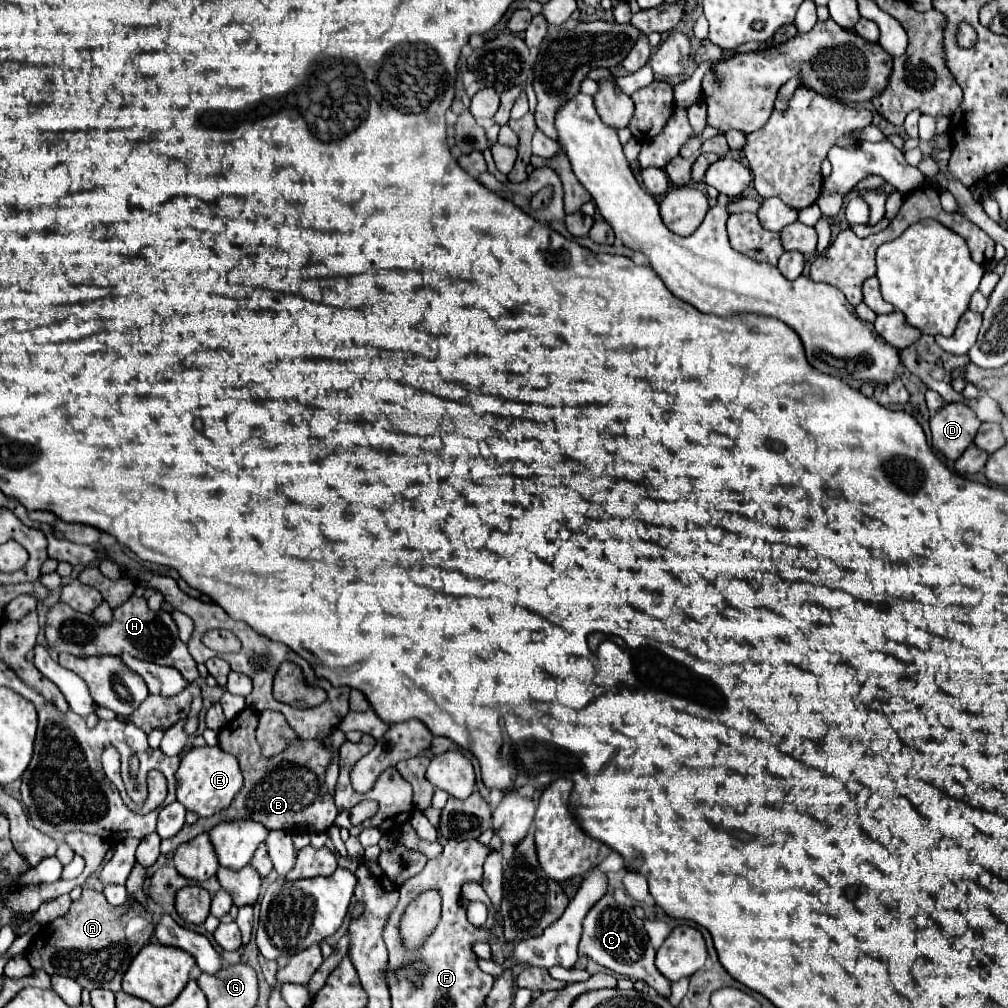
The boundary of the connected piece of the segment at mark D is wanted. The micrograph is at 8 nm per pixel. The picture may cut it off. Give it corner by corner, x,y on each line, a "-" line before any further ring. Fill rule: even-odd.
946,404
930,418
932,446
954,462
974,442
978,428
980,420
970,406

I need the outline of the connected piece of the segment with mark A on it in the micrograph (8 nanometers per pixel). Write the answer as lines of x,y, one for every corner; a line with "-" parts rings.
86,888
82,898
72,902
66,916
60,916
40,928
26,950
26,958
32,968
40,968
50,976
60,974
74,978
86,990
108,988
118,992
122,990
120,982
126,974
126,968
150,942
152,934
152,918
136,900
128,900
122,906
110,906
100,890

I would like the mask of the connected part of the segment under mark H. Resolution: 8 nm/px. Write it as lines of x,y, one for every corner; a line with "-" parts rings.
132,596
126,600
118,610
114,610
114,618
108,624
90,624
86,622
86,614
72,610
68,604
58,602
50,608
48,620
46,620
46,638
48,646
52,650
68,652
74,656
120,656
120,654
132,654
142,660
152,660
156,664
174,666
182,672
182,676
188,682
194,682
200,678
196,662
190,658
188,644
184,644
178,636
178,626
170,612
164,610
150,610
144,596

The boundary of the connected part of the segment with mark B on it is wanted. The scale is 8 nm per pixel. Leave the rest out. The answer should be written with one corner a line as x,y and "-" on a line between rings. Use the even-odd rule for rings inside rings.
250,706
230,720
218,734
218,746
234,754
240,762
240,770
244,774
244,788
234,798
232,806
224,812
214,814
212,818
200,818
196,824
184,824
184,828
168,840
162,840
162,854
174,852
180,844
196,838
200,832
208,832
212,826
224,820
256,820
262,822
268,830
286,830
290,834
312,834
326,832
338,814
334,800
328,796
324,786
324,772
332,760
330,750
322,740
300,740
290,744
290,748
270,760
262,758
260,746
254,738
258,726
258,714
250,710

